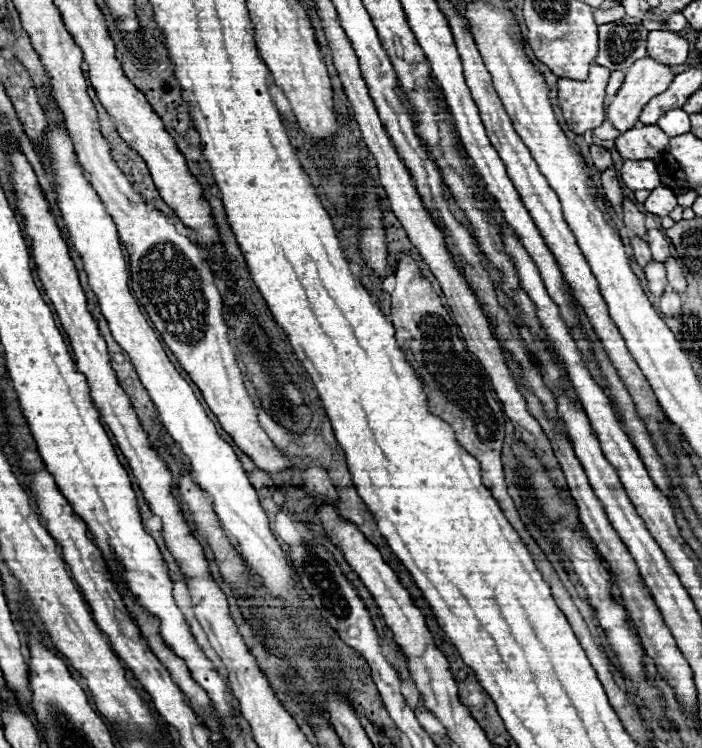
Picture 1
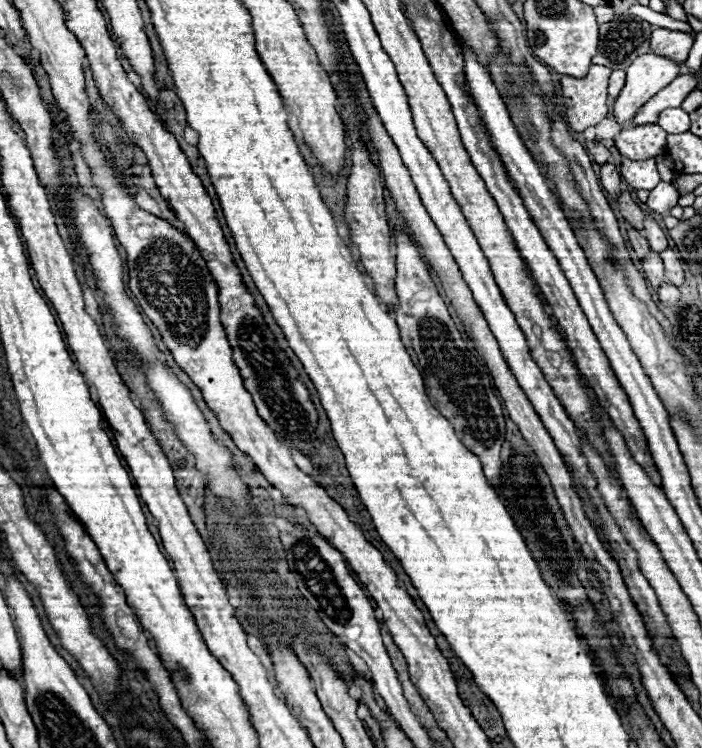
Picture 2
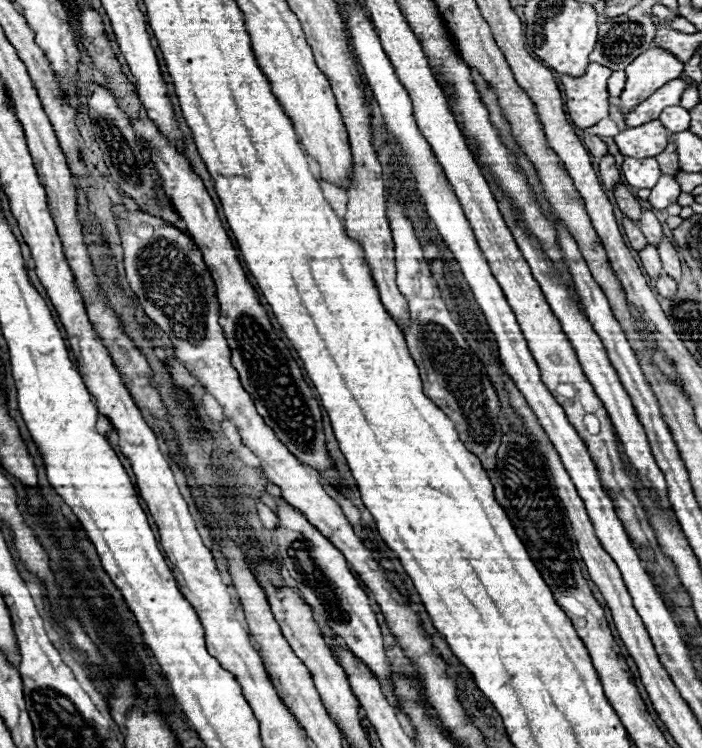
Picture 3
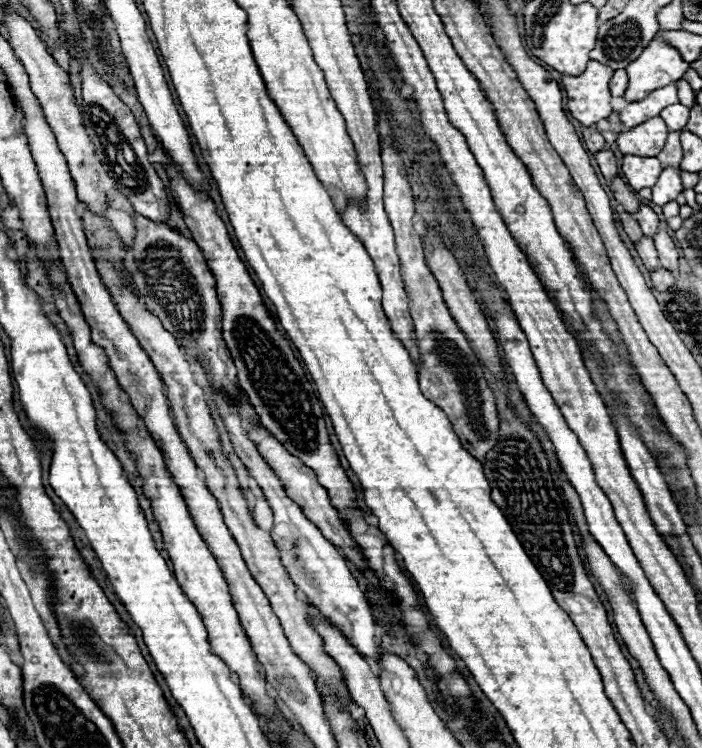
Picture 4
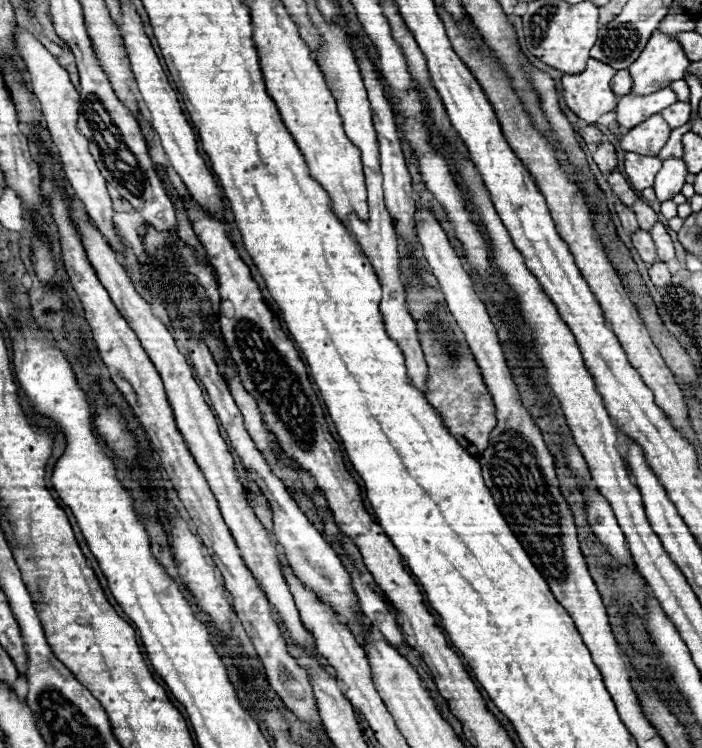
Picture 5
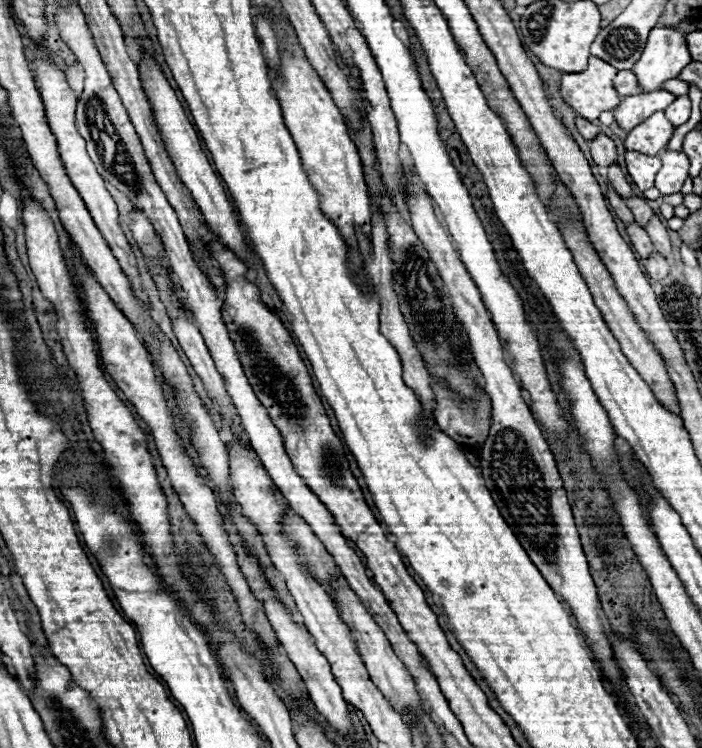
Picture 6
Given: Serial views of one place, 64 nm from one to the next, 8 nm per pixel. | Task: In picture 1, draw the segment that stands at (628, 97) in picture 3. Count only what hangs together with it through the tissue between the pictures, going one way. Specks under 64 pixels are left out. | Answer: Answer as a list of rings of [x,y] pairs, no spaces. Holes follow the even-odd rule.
[[[640,58],[636,60],[628,72],[626,72],[626,80],[622,84],[622,88],[618,90],[618,94],[614,96],[614,100],[610,102],[608,110],[606,110],[606,120],[622,134],[626,130],[630,130],[632,126],[636,126],[640,112],[644,110],[644,106],[648,104],[648,100],[652,100],[652,96],[658,96],[660,92],[664,92],[664,88],[668,88],[668,84],[672,84],[672,68],[664,66],[660,62],[654,62],[652,58]]]

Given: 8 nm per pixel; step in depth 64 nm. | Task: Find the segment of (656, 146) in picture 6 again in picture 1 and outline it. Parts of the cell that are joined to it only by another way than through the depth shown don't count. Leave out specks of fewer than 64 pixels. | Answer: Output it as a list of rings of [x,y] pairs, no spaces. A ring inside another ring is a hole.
[[[636,126],[616,138],[624,160],[654,160],[668,150],[670,138],[658,126]]]

